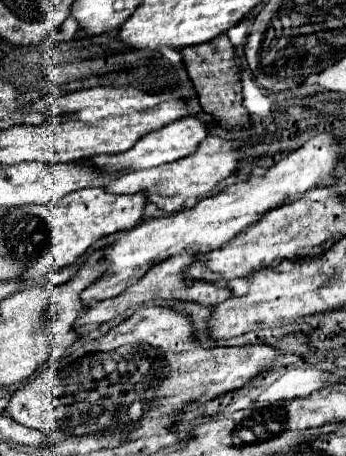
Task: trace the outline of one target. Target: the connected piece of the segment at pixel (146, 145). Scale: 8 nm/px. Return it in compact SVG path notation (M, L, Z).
M184 116L180 122L172 122L170 126L166 126L164 130L158 130L156 134L148 134L148 138L140 138L140 142L136 142L136 146L132 146L132 150L128 150L128 154L118 154L118 156L106 156L102 154L100 158L88 158L90 162L96 162L100 166L112 166L112 170L144 170L144 168L152 168L152 166L160 166L166 162L174 162L178 158L184 158L188 154L192 154L194 150L198 150L200 142L210 134L208 126L198 120L196 116Z

